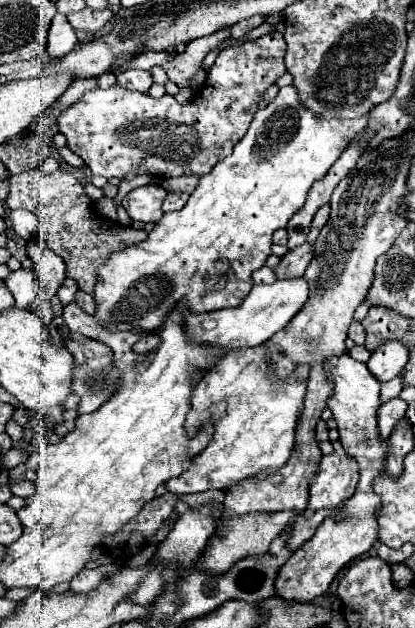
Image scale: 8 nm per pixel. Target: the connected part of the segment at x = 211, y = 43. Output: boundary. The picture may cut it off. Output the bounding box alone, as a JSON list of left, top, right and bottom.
[120,29,230,87]

